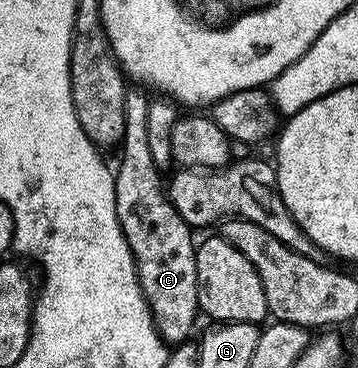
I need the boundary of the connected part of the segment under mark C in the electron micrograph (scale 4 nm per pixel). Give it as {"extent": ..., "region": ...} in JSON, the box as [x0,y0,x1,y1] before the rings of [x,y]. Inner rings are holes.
{"extent":[114,86,199,345],"region":[[[138,86],[129,87],[125,94],[125,135],[120,143],[122,158],[116,166],[114,177],[114,191],[116,192],[116,214],[120,220],[121,230],[128,240],[129,248],[134,254],[137,264],[138,283],[142,294],[149,305],[154,325],[164,342],[169,345],[180,345],[191,337],[196,316],[199,317],[198,285],[196,284],[196,238],[193,238],[193,229],[175,210],[169,200],[163,183],[160,184],[160,170],[152,160],[149,151],[147,116],[150,107],[150,98],[147,91]]]}

